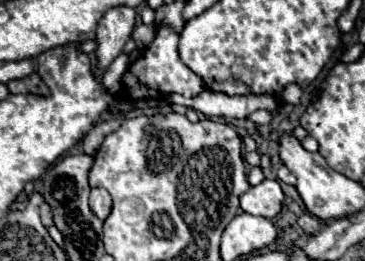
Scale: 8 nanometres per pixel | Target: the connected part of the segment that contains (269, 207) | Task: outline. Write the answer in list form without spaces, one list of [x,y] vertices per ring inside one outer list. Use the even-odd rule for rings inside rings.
[[[264,179],[262,183],[250,187],[250,191],[246,191],[240,197],[240,207],[250,213],[250,215],[262,215],[262,217],[276,217],[282,209],[284,203],[284,193],[278,181],[272,179]]]

